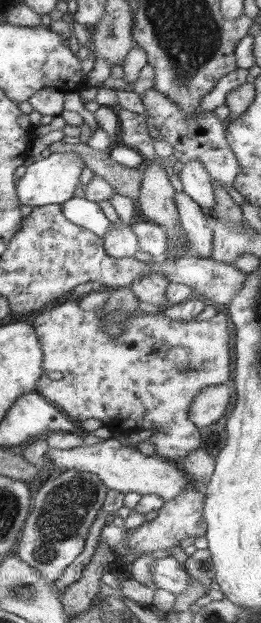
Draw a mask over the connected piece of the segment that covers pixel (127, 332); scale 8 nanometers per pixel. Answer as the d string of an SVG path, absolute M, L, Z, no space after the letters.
M61 299L39 311L38 316L32 318L31 324L41 344L42 368L47 370L47 374L42 374L37 381L36 391L61 412L67 414L71 420L97 418L103 422L108 432L131 433L136 430L157 428L148 439L155 446L156 454L183 468L183 460L187 454L201 446L200 428L188 417L194 396L207 386L231 383L231 348L233 348L233 338L229 330L231 322L229 315L223 310L217 310L213 318L200 322L197 319L175 321L169 319L163 313L163 309L161 311L158 314L151 314L139 308L129 313L122 326L122 334L118 338L112 338L104 332L101 309L83 310L77 299L65 301Z

